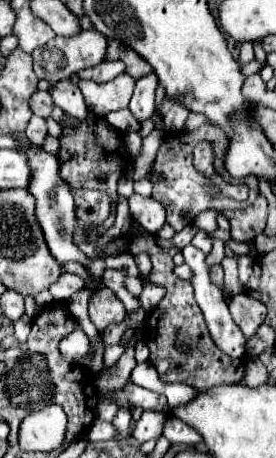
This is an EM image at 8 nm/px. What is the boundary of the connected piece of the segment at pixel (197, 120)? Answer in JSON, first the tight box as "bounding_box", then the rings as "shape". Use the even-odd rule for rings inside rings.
{"bounding_box":[185,112,216,132],"shape":[[[189,112],[189,116],[188,116],[188,118],[186,120],[186,124],[185,124],[185,129],[189,130],[189,132],[191,132],[195,129],[198,129],[200,126],[202,126],[204,124],[210,124],[212,126],[216,126],[216,125],[213,125],[212,123],[210,123],[203,114]]]}

